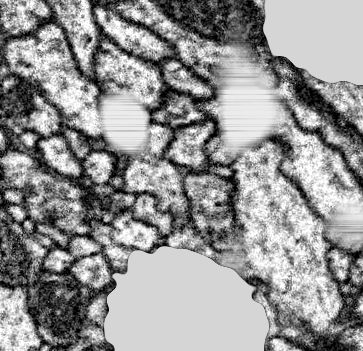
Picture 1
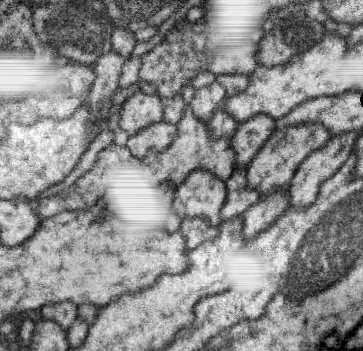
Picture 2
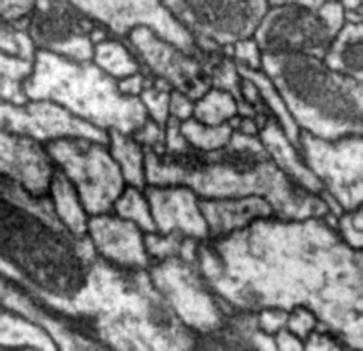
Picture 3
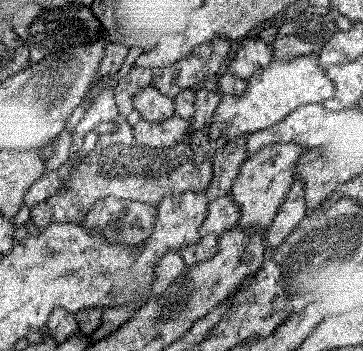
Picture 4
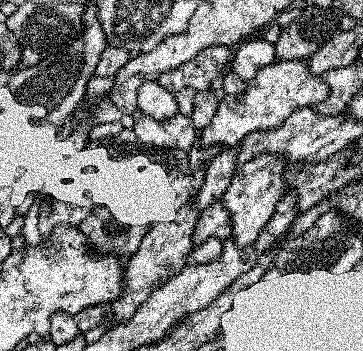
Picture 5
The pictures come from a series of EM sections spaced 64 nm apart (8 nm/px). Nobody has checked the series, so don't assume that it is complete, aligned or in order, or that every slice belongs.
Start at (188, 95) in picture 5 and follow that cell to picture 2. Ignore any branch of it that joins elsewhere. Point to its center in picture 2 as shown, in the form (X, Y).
(174, 111)

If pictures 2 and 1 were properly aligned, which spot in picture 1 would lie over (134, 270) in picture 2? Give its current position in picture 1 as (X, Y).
(284, 200)

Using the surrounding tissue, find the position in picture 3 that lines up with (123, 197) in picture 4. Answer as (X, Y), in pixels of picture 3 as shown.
(239, 197)

